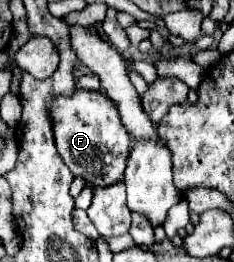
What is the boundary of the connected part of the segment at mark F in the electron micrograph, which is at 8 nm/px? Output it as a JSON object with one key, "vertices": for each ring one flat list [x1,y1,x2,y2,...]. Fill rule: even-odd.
{"vertices":[[77,89,71,97,55,97,51,119,57,151,75,177,83,177,93,187,109,187,123,179,131,151,131,135,121,123,117,105,103,91]]}

